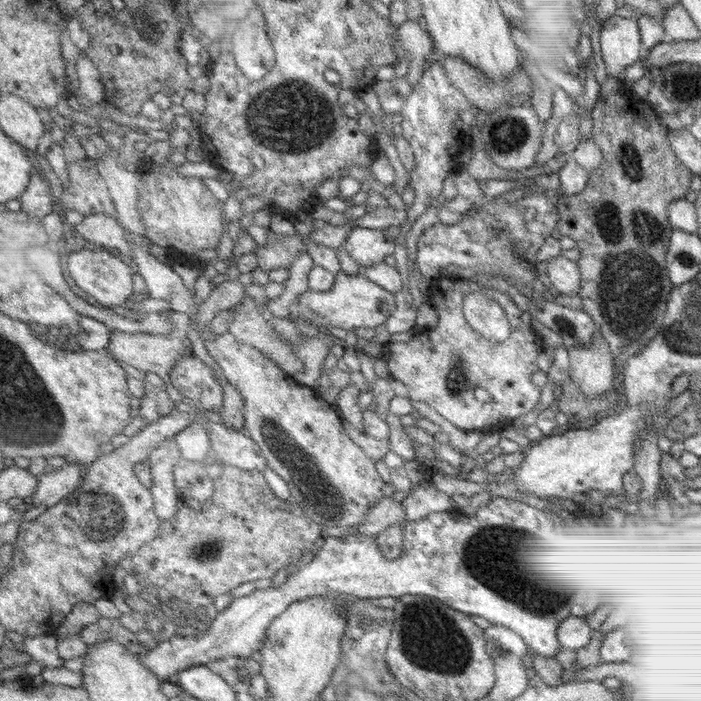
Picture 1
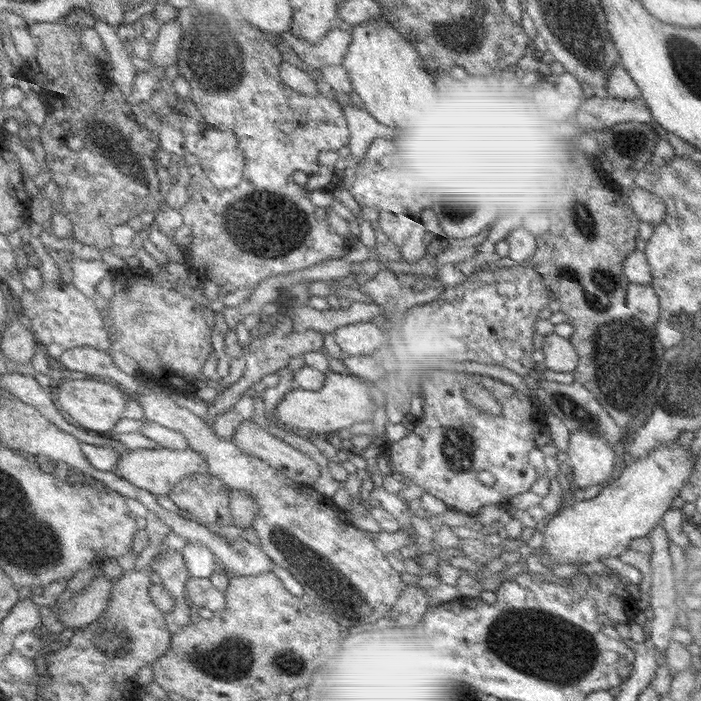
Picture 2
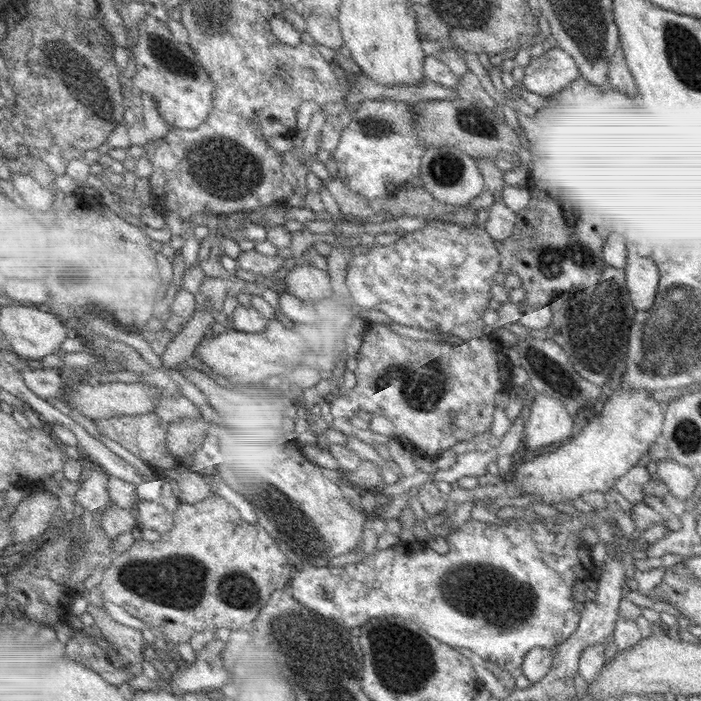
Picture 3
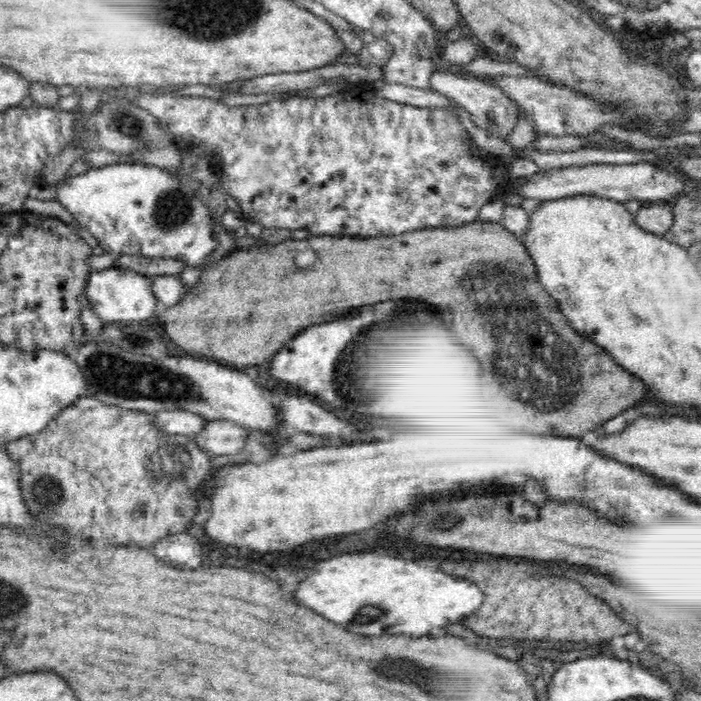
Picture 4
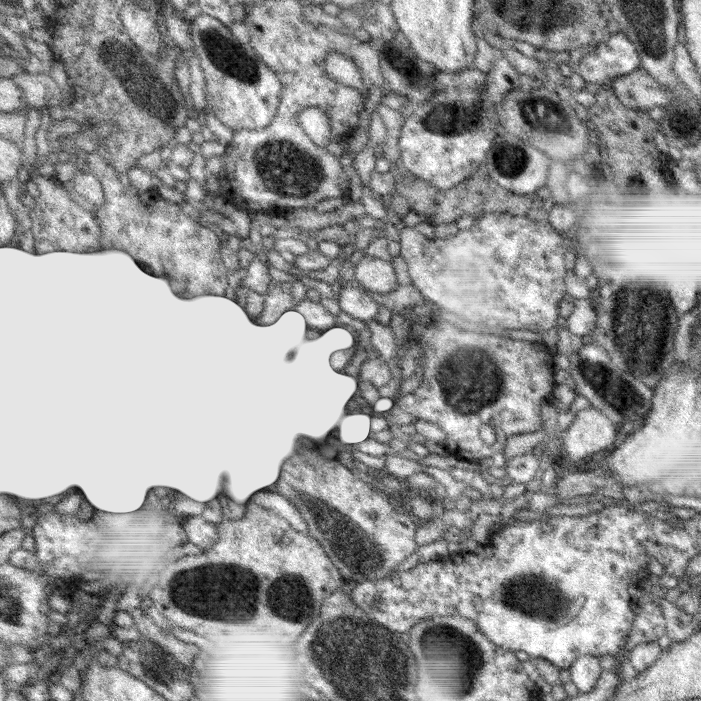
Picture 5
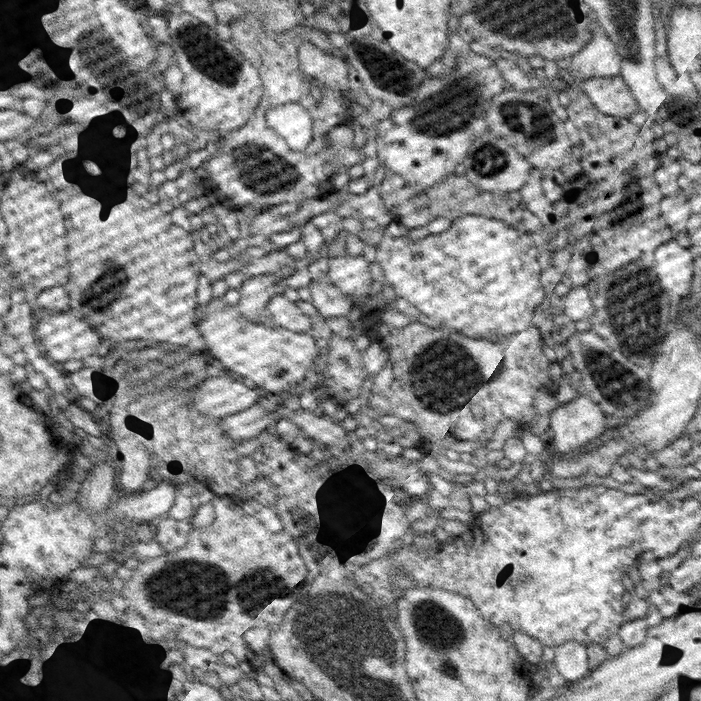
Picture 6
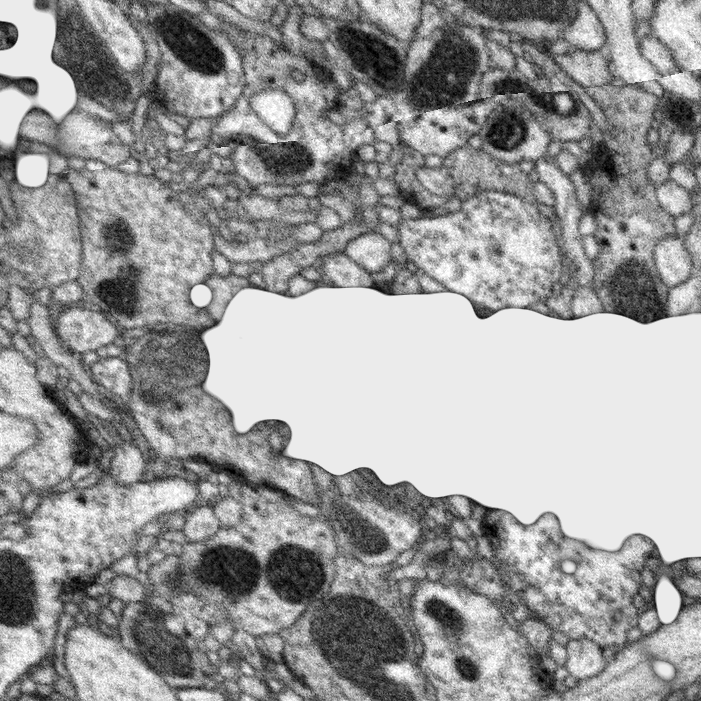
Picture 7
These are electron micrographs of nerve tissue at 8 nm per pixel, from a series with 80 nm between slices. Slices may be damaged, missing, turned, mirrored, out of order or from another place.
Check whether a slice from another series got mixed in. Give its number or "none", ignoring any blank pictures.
4

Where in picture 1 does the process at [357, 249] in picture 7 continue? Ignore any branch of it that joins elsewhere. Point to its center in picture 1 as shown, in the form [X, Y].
[368, 247]

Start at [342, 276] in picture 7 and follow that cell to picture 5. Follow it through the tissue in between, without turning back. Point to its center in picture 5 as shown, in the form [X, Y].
[359, 303]

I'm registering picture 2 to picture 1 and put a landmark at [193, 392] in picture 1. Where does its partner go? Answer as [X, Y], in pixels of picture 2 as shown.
[198, 506]

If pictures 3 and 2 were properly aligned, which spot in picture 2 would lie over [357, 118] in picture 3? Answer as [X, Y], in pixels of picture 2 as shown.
[368, 156]

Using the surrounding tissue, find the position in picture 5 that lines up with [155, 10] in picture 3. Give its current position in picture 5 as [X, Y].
[214, 12]

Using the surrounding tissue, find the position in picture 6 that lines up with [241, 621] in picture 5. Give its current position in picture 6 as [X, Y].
[211, 620]

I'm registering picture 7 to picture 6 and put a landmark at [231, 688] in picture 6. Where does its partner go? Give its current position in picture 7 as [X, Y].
[249, 695]

